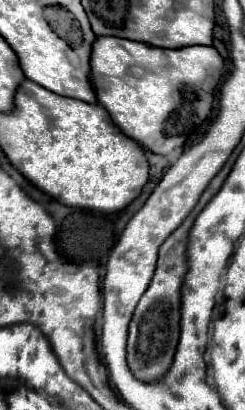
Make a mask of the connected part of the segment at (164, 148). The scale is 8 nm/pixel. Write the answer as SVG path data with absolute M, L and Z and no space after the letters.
M97 37L91 51L91 73L101 73L105 77L105 83L95 83L99 103L109 111L115 125L127 137L159 155L167 155L175 147L185 145L181 137L173 139L173 135L167 133L169 117L173 117L175 123L185 117L195 117L195 111L199 111L195 107L197 101L209 101L207 115L211 113L213 89L221 79L221 65L223 57L215 47L199 45L185 49L159 49L129 39Z

